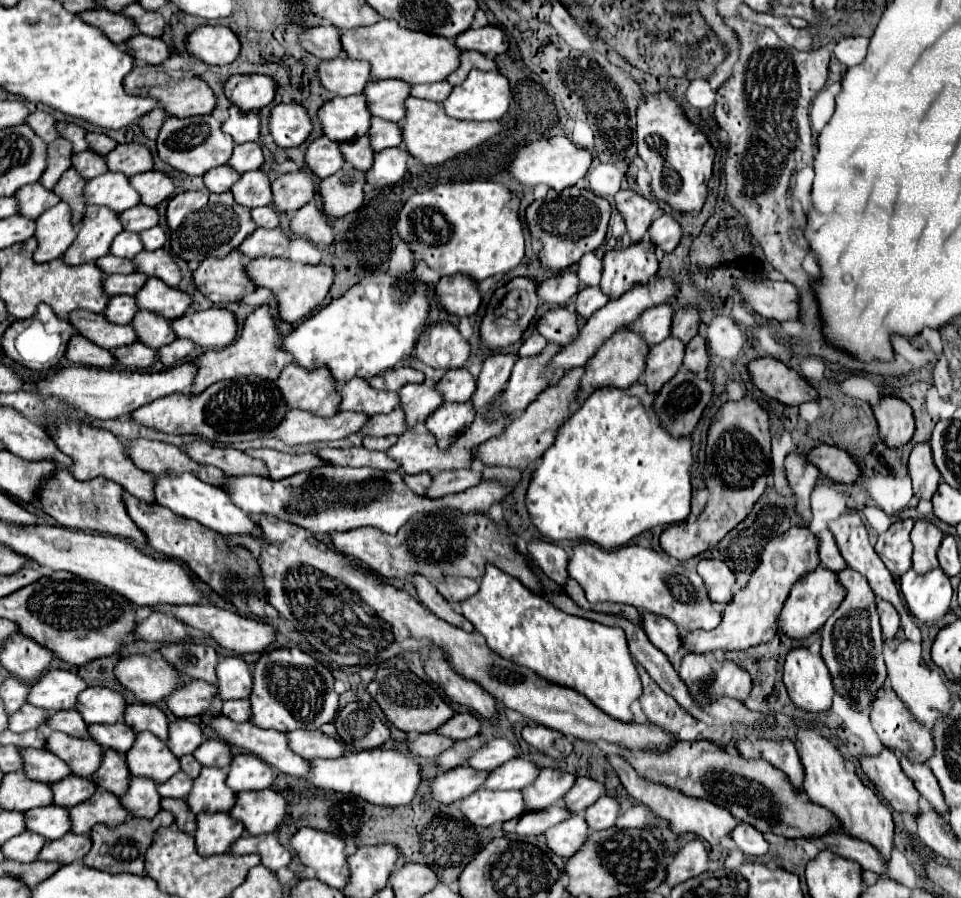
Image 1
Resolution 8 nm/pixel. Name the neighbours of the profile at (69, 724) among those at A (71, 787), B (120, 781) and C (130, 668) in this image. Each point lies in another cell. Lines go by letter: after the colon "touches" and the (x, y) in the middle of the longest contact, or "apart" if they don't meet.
A: apart
B: apart
C: apart

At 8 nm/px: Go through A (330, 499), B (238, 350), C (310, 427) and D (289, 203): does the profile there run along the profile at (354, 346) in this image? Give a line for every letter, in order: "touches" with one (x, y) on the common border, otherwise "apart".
A: apart
B: touches (286, 350)
C: apart
D: apart

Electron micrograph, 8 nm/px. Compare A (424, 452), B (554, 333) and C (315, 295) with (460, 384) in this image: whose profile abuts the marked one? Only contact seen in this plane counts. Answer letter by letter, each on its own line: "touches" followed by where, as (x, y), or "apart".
A: apart
B: apart
C: apart

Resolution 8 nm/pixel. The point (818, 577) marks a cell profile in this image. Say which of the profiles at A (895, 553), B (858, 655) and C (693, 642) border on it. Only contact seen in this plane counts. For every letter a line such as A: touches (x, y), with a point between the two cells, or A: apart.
A: apart
B: touches (840, 600)
C: touches (789, 593)

